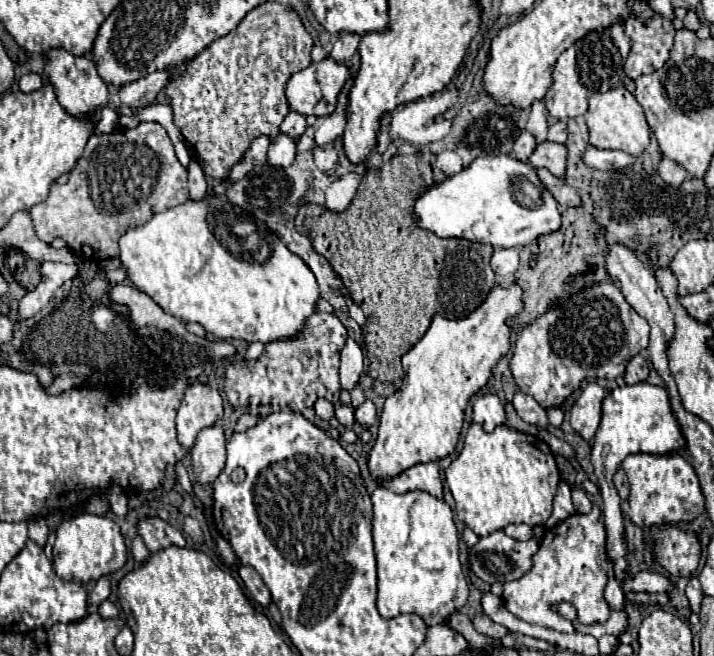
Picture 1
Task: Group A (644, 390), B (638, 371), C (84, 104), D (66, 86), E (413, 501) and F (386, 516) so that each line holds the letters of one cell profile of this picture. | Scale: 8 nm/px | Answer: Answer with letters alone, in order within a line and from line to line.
A
B
C D
E F

